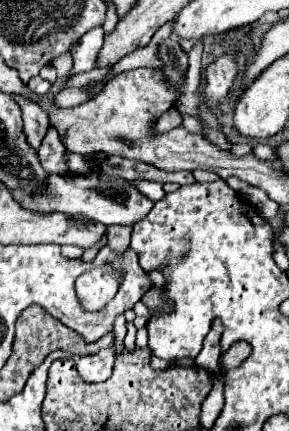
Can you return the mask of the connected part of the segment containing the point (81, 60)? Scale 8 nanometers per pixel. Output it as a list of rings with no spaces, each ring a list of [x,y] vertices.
[[[92,28],[92,32],[86,32],[82,38],[78,38],[72,46],[72,52],[70,52],[74,58],[74,68],[70,74],[88,72],[88,70],[96,68],[102,42],[104,42],[102,28]]]

